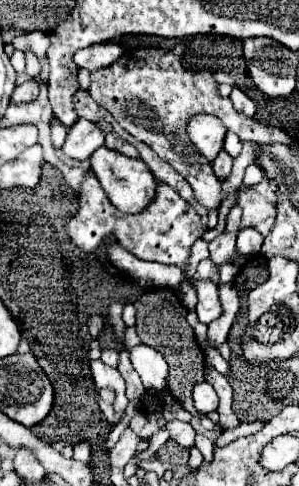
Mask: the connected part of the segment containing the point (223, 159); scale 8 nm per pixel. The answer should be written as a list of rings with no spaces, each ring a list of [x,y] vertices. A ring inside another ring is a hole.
[[[221,150],[219,156],[217,156],[211,164],[213,164],[215,176],[217,176],[219,180],[227,180],[227,178],[229,178],[229,174],[231,174],[231,166],[233,166],[233,160],[231,160],[231,156],[229,156],[225,150]]]

